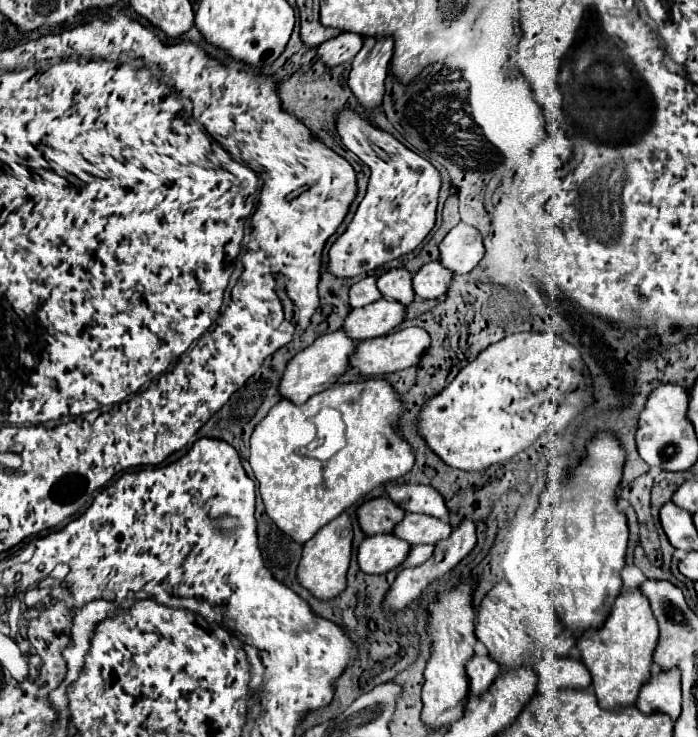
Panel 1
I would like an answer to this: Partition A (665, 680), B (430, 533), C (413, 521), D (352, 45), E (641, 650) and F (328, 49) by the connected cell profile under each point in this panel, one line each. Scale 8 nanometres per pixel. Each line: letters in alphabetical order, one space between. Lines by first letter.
A
B C
D F
E

